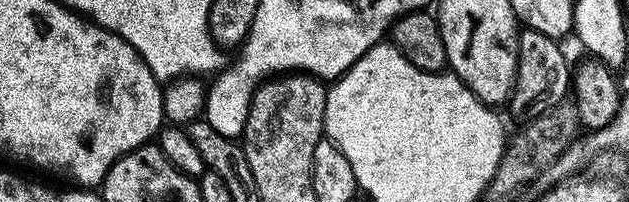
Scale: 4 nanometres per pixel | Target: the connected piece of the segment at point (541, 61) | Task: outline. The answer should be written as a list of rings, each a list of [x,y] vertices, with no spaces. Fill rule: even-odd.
[[[524,29],[519,36],[519,55],[517,56],[517,76],[515,87],[511,90],[509,107],[519,120],[530,120],[549,112],[568,97],[573,86],[573,70],[567,67],[562,45],[541,32]]]

